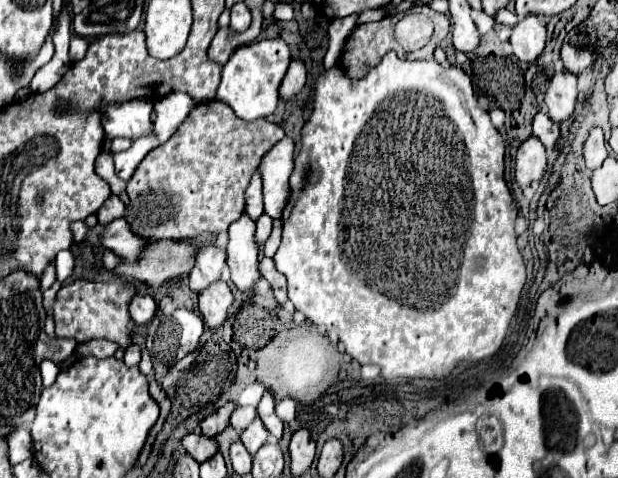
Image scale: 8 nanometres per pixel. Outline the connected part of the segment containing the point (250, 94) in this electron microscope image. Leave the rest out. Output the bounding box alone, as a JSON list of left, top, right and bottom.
[217,38,291,120]

